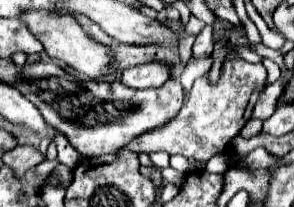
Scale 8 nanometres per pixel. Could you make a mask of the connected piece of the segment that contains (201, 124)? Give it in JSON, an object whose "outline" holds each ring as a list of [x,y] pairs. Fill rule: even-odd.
{"outline":[[[228,57],[222,65],[222,73],[218,83],[210,83],[208,75],[202,75],[194,81],[188,101],[180,109],[180,113],[164,127],[152,129],[140,135],[136,141],[128,145],[128,149],[136,153],[150,151],[166,151],[170,155],[180,153],[186,159],[208,161],[220,149],[224,149],[232,137],[240,133],[240,129],[250,119],[250,111],[254,107],[256,97],[266,89],[266,69],[262,63],[248,63],[242,57]]]}

